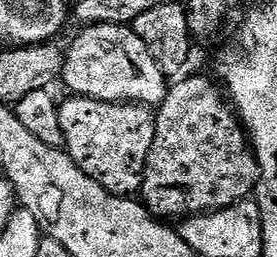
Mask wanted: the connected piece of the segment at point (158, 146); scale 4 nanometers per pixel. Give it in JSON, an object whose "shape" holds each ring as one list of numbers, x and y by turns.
{"shape":[[188,75,178,78,174,82,178,83,166,90,165,100,156,108,155,141,151,141,145,174,141,176,140,198,152,215,165,221,173,221,176,215,188,217,206,211,221,211,224,207,240,203,256,192,261,176,261,167,257,164,251,140,226,92,212,78]]}

